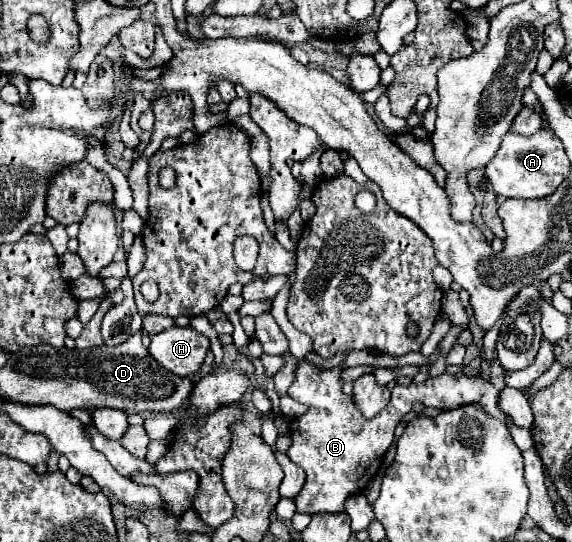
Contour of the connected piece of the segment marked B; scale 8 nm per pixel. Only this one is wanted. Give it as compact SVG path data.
M300 362L296 370L296 380L288 390L288 394L294 400L308 406L308 412L304 416L290 422L292 446L286 452L290 460L306 472L304 490L296 496L296 508L302 514L320 514L318 510L344 512L344 500L348 496L362 492L364 486L374 478L386 450L392 444L394 428L402 420L402 416L412 410L416 402L424 406L440 408L440 410L450 410L462 404L472 404L472 402L480 404L490 416L502 420L508 426L508 432L514 444L522 452L534 446L532 432L526 428L514 426L514 422L498 408L500 390L488 380L484 380L482 376L466 376L458 372L458 374L442 374L436 378L428 378L422 384L394 386L388 406L372 420L366 420L356 410L352 396L346 396L342 392L340 372L342 372L340 366L332 370L318 370L308 362Z

